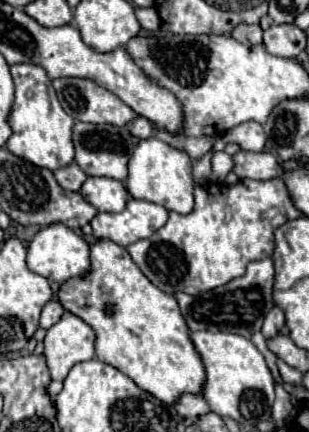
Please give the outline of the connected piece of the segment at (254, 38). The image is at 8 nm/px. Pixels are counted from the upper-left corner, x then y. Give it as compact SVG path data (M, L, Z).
M238 24L230 36L242 44L262 44L262 28L258 24Z

